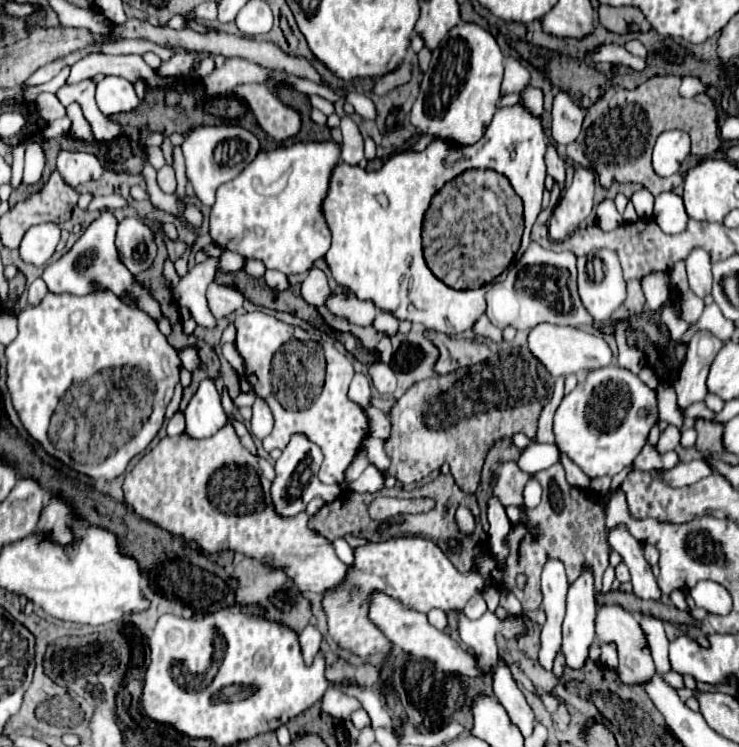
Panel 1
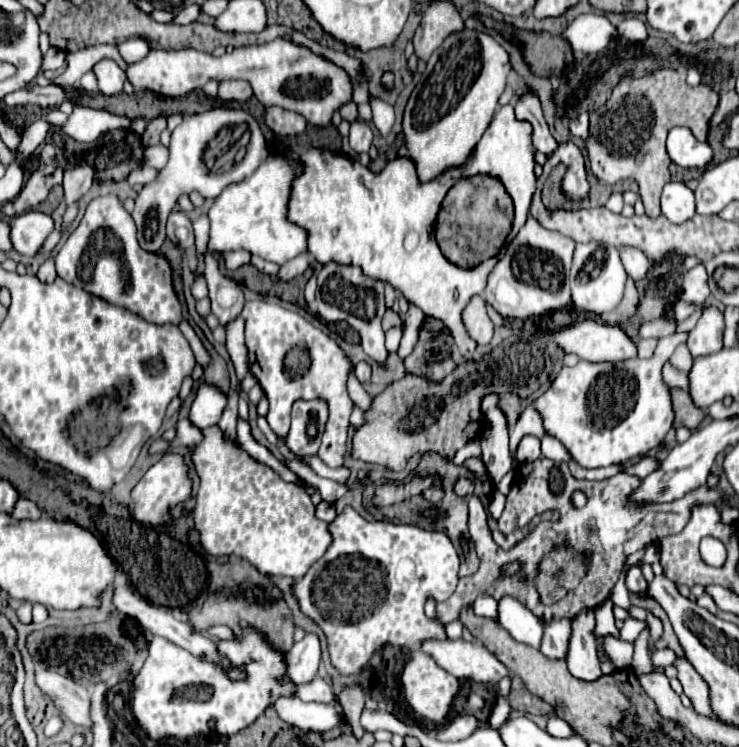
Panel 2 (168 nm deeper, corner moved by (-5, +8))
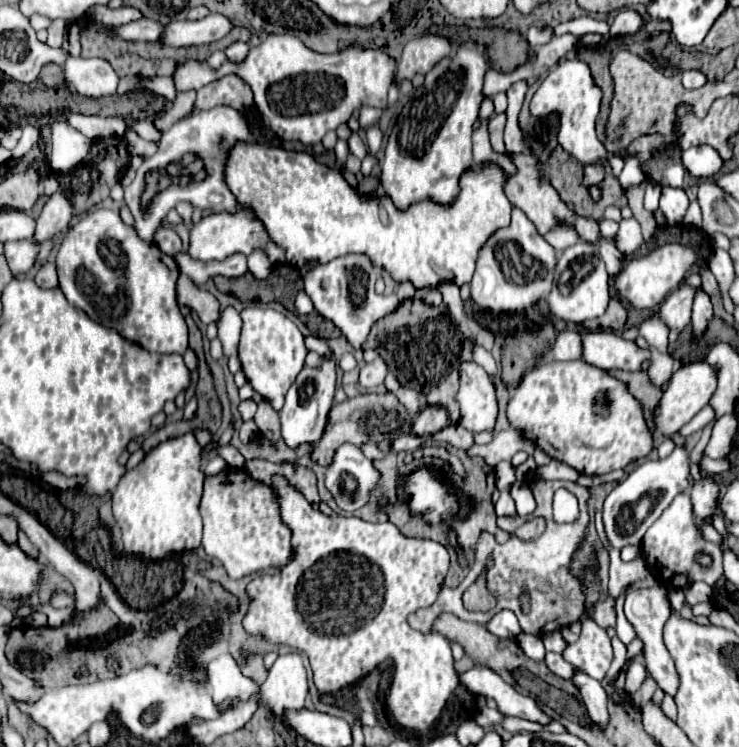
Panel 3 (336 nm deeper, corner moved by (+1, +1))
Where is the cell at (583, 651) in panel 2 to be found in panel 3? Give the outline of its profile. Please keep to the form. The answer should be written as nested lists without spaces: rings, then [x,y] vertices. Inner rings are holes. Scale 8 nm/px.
[[[577,671],[575,677],[571,679],[579,691],[581,691],[581,697],[583,697],[583,703],[587,707],[587,715],[591,717],[591,721],[597,725],[597,727],[605,727],[609,723],[609,713],[607,713],[607,693],[603,689],[603,685],[595,679],[591,679],[589,675]]]

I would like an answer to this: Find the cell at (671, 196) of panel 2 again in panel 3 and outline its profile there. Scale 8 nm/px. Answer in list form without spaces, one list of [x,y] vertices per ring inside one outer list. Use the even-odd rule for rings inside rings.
[[[663,187],[661,201],[659,201],[659,209],[669,219],[669,223],[679,223],[685,217],[687,207],[689,207],[689,199],[687,199],[685,189]]]

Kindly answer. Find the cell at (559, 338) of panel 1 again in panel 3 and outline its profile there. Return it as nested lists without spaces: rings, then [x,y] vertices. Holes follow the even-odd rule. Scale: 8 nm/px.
[[[599,331],[583,335],[583,359],[605,371],[639,371],[643,361],[649,359],[649,351],[637,347],[635,341]]]

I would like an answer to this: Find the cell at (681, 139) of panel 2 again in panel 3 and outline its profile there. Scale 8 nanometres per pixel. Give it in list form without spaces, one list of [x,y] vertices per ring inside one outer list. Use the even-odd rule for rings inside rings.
[[[711,145],[687,149],[681,153],[681,159],[693,177],[713,177],[723,165],[723,159],[719,157],[717,149],[713,149]]]

